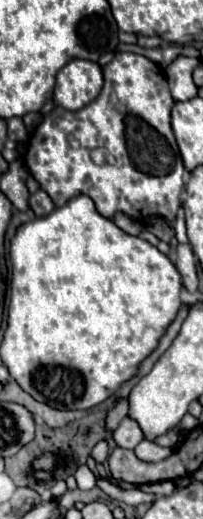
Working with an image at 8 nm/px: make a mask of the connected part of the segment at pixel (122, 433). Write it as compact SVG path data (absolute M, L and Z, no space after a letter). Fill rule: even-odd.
M125 417L119 423L119 427L113 431L113 439L115 439L117 447L135 449L143 441L143 431L137 427L137 423L133 423L133 419Z

